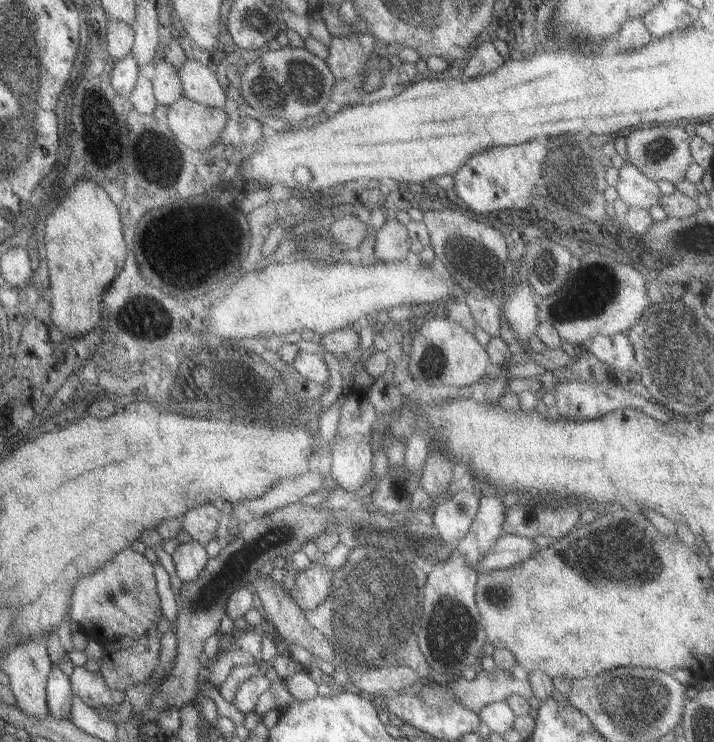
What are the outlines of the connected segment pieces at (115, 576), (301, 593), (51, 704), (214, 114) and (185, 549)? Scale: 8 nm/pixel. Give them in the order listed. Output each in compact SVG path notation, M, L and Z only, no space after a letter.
M124 547L107 563L101 564L97 572L81 576L81 580L73 584L67 619L75 622L86 635L100 634L110 642L116 637L128 636L135 641L157 622L161 616L159 609L152 564L144 555Z
M313 562L306 570L295 573L289 594L299 608L309 611L325 601L331 591L332 572Z
M57 666L49 672L45 691L48 716L53 719L69 718L70 701L73 695L68 677Z
M181 96L169 108L163 123L181 145L203 151L219 136L227 116L222 109L198 104Z
M194 539L179 543L171 554L173 565L175 565L175 575L181 582L193 581L205 567L208 556L204 546Z

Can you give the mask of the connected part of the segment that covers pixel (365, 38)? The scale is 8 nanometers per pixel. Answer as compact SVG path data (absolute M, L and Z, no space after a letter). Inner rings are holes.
M369 33L331 37L324 62L335 79L358 80L371 52L381 51Z

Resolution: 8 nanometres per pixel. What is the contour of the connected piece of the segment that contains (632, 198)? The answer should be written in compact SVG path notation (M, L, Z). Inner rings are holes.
M628 162L617 170L615 191L617 191L617 199L625 203L627 208L647 210L657 205L661 196L657 183L646 178Z

